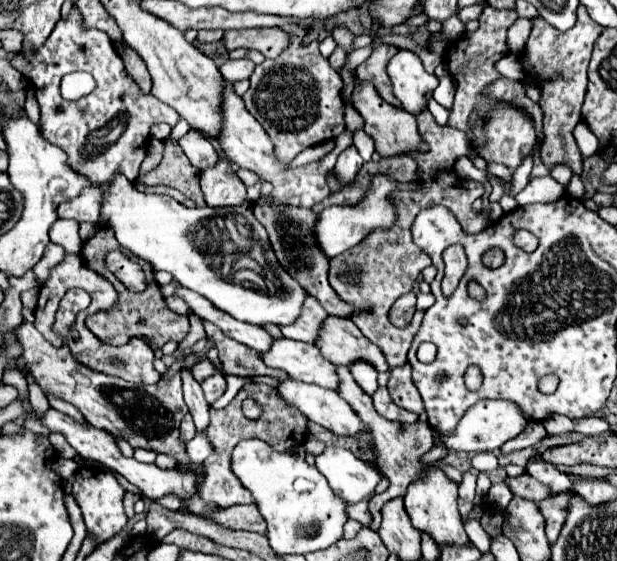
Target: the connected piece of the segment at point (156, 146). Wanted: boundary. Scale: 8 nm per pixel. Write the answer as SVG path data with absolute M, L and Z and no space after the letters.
M151 140L147 146L147 158L141 164L141 176L147 174L149 170L153 170L153 166L159 166L163 158L163 142L161 140Z

